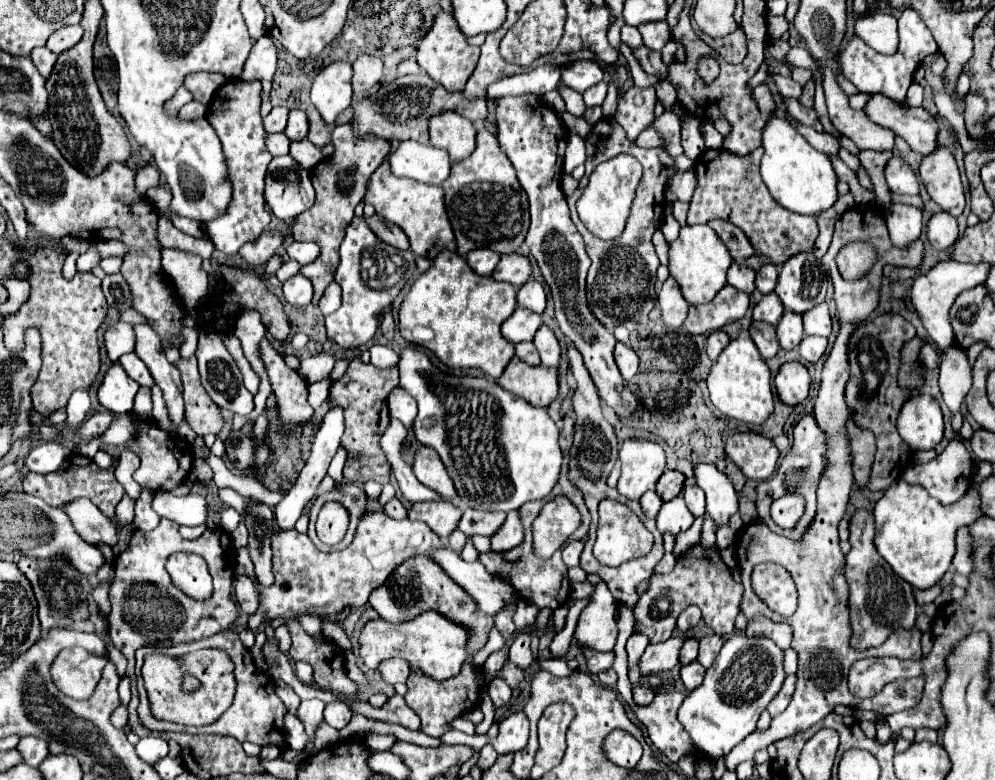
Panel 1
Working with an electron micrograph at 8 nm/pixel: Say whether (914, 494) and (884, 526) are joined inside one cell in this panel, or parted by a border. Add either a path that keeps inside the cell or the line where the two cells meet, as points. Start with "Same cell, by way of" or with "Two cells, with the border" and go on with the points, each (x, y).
Same cell, by way of (907, 515)

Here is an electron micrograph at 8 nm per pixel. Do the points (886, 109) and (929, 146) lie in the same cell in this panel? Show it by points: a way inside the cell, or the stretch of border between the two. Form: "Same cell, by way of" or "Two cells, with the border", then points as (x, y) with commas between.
Same cell, by way of (923, 146)

